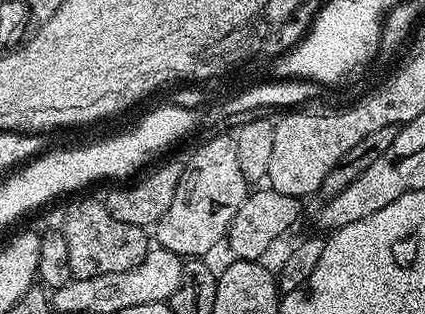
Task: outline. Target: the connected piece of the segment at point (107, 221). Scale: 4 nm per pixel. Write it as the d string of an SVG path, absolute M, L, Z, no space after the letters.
M81 198L78 202L71 203L65 210L63 233L67 242L72 277L95 277L111 272L127 272L135 268L133 227L135 224L123 224L123 220L115 220L115 216L111 216L111 212L105 207L104 201Z

